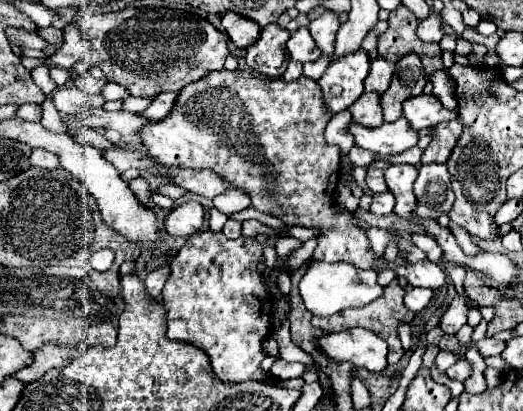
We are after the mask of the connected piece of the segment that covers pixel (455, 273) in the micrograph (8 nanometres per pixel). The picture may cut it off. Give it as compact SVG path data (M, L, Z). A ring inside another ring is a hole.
M452 266L452 268L444 268L446 270L446 274L454 280L454 284L456 284L456 290L458 290L458 294L462 294L462 298L465 300L468 299L466 292L464 292L464 286L462 286L462 282L464 282L464 274L466 274L466 270L464 268L460 268L460 266Z

